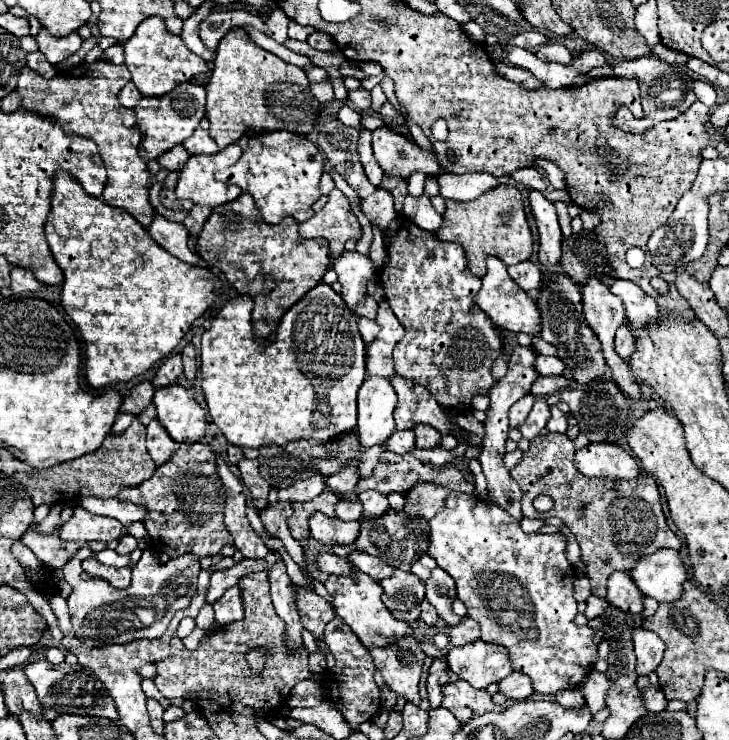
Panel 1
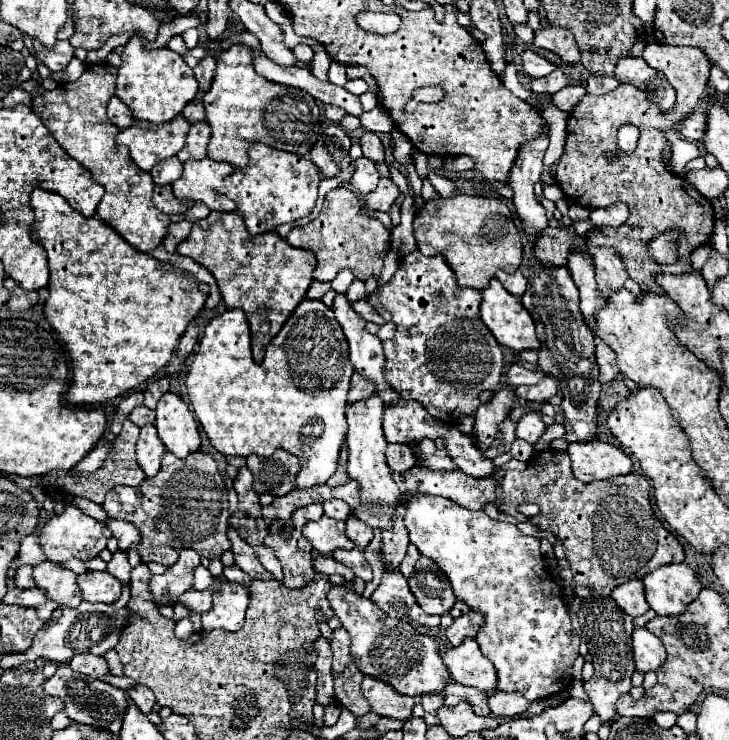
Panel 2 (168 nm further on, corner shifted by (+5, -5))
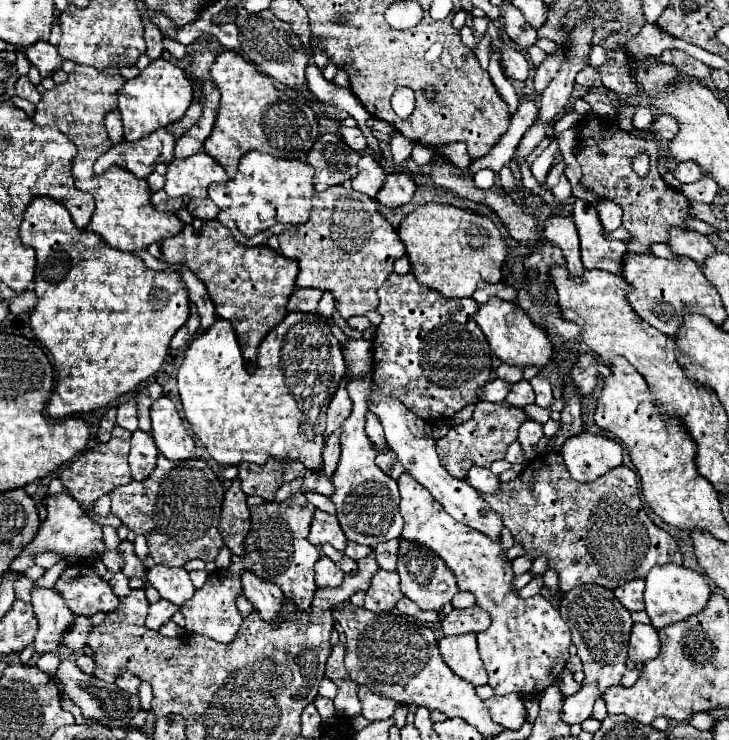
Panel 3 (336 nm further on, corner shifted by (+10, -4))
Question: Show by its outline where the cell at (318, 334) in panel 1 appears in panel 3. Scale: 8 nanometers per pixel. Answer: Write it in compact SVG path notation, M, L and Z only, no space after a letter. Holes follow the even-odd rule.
M290 312L260 344L258 368L254 374L244 368L244 358L230 320L218 318L188 346L178 370L178 392L192 432L202 440L216 462L224 466L240 464L244 460L264 464L268 456L276 456L278 460L302 462L308 470L320 470L324 450L324 436L320 434L324 434L326 428L326 408L338 390L344 372L346 366L340 342L330 332L328 322L318 314Z

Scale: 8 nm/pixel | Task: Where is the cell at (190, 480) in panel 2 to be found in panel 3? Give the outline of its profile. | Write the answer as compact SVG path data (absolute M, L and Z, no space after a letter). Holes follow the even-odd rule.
M160 454L154 472L146 480L118 486L108 496L112 500L112 514L130 530L146 538L150 556L156 564L184 566L192 558L214 562L224 546L222 536L218 534L224 490L204 460L188 458L170 462Z

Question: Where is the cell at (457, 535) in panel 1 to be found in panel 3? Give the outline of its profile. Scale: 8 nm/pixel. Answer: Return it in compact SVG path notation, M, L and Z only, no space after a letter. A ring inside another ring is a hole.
M402 474L398 478L398 488L400 488L400 514L404 518L404 530L402 530L402 538L410 540L410 542L418 542L426 548L430 548L434 554L438 554L446 566L454 572L456 580L458 580L458 588L472 592L476 596L476 604L486 610L492 618L492 624L488 626L486 632L478 632L478 650L480 656L484 660L484 668L488 672L488 684L492 686L494 694L542 694L542 690L550 684L556 682L558 674L562 672L562 668L566 666L570 652L568 648L572 646L572 636L570 636L570 628L566 626L566 622L562 620L560 612L548 602L544 600L540 594L532 596L532 598L522 598L520 592L514 588L514 570L512 570L512 560L506 560L506 550L502 548L502 540L492 540L490 536L474 530L474 528L466 528L466 524L456 522L454 518L450 518L450 514L446 514L446 510L442 510L442 506L438 506L438 502L434 502L434 496L420 486L418 482L414 482L414 478L410 478L410 474Z

